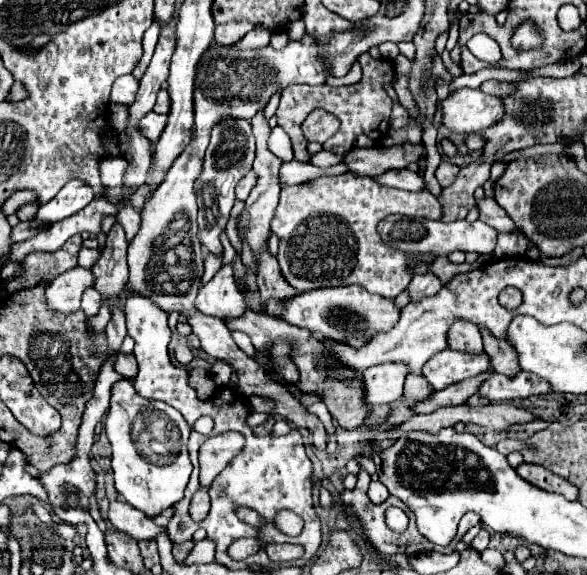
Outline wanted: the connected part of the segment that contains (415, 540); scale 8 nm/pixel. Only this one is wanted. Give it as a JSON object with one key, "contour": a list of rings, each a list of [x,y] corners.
{"contour":[[[361,470],[358,475],[357,486],[355,486],[355,490],[343,490],[341,492],[341,512],[343,512],[343,516],[345,516],[345,508],[347,508],[347,504],[351,504],[351,508],[355,508],[355,516],[359,516],[359,520],[363,520],[363,532],[367,532],[367,540],[371,540],[371,544],[377,548],[377,550],[381,550],[381,552],[385,552],[385,554],[391,554],[391,556],[395,556],[395,554],[407,554],[407,556],[411,556],[411,554],[415,554],[415,552],[421,552],[421,550],[435,550],[435,552],[443,552],[443,554],[451,554],[453,550],[455,550],[455,544],[461,540],[461,536],[471,528],[471,526],[477,526],[477,524],[481,524],[481,520],[479,520],[479,516],[475,514],[475,512],[467,512],[463,518],[461,518],[461,522],[459,522],[459,532],[457,532],[457,536],[453,538],[453,542],[449,544],[449,546],[433,546],[429,540],[425,540],[419,532],[417,532],[417,526],[415,526],[415,522],[411,522],[409,524],[409,528],[407,528],[407,532],[403,532],[403,534],[397,534],[397,532],[391,532],[389,528],[387,528],[387,524],[385,524],[385,510],[389,508],[389,506],[397,506],[401,500],[399,498],[393,498],[393,496],[389,496],[383,504],[371,504],[369,502],[369,498],[367,498],[367,488],[369,488],[369,482],[371,482],[371,476],[365,472],[365,470]]]}

